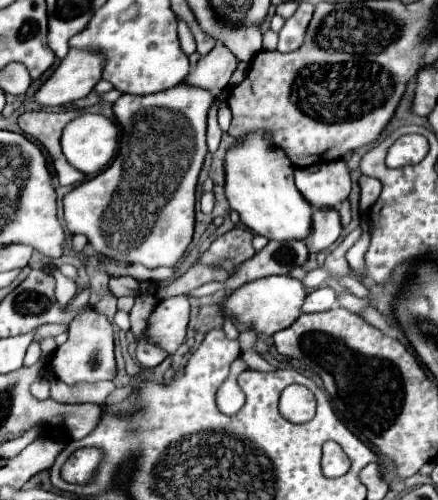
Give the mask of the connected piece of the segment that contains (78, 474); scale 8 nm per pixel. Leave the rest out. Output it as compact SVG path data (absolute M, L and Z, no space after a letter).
M85 447L77 449L75 455L71 455L61 469L62 478L68 483L77 484L88 483L95 477L95 469L101 461L101 451L95 447Z

